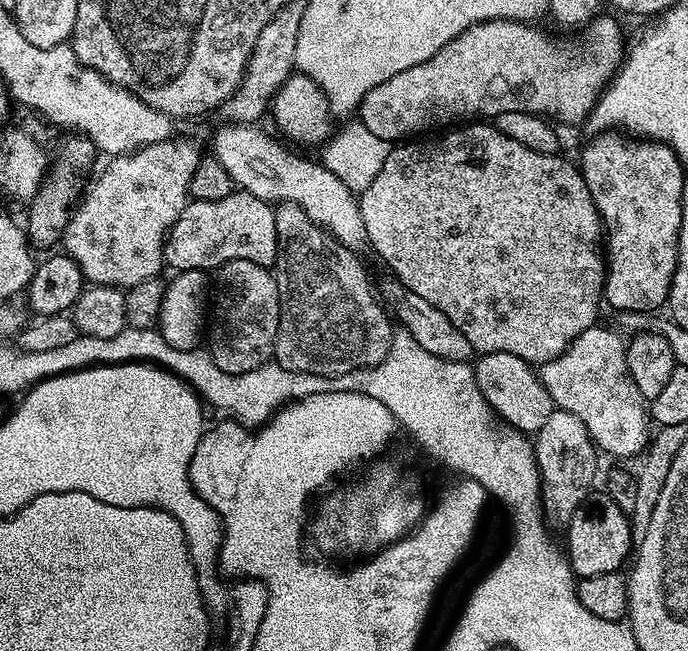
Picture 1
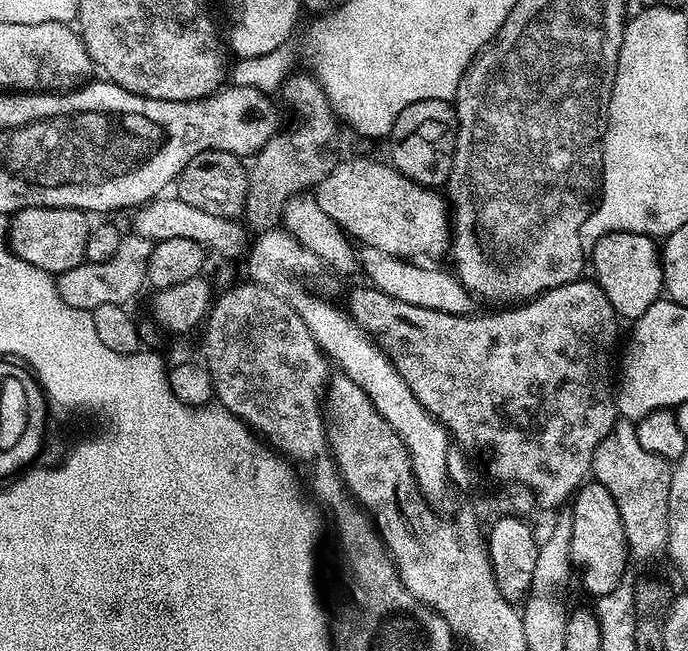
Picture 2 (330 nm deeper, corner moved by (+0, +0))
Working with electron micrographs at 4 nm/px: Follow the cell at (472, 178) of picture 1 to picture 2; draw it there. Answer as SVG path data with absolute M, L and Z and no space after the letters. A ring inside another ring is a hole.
M341 159L318 182L314 195L322 214L335 222L336 227L343 230L349 237L360 239L363 246L374 246L374 250L382 250L391 256L401 257L409 262L415 261L416 256L440 256L450 248L450 216L446 211L446 200L439 191L423 188L420 184L408 180L393 168L391 163L379 164L376 160L344 160Z

